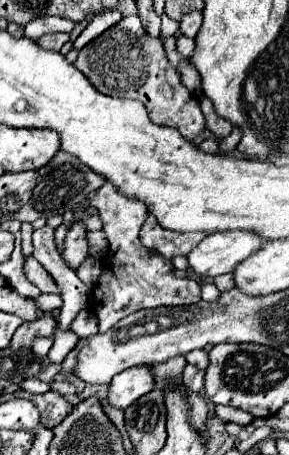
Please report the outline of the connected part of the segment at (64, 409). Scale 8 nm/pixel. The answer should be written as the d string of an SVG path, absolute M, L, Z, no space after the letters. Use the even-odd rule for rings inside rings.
M48 391L48 393L42 393L42 395L34 395L34 393L22 393L24 399L32 401L38 411L40 411L40 423L44 427L56 427L64 417L66 413L70 413L72 405L56 391Z

